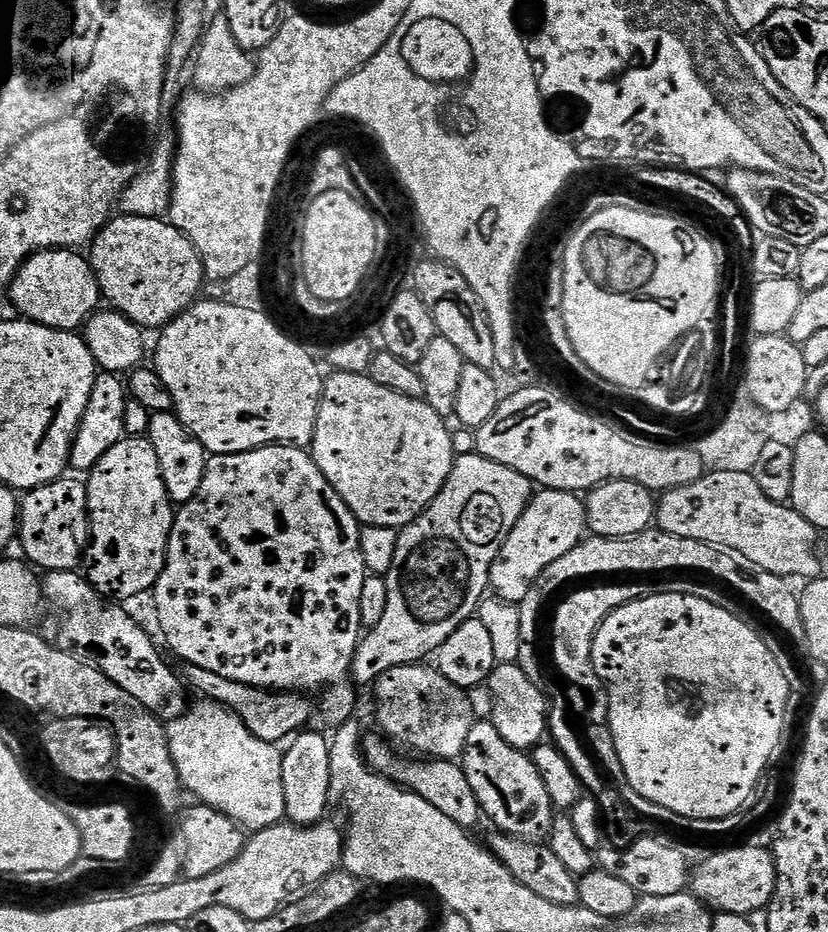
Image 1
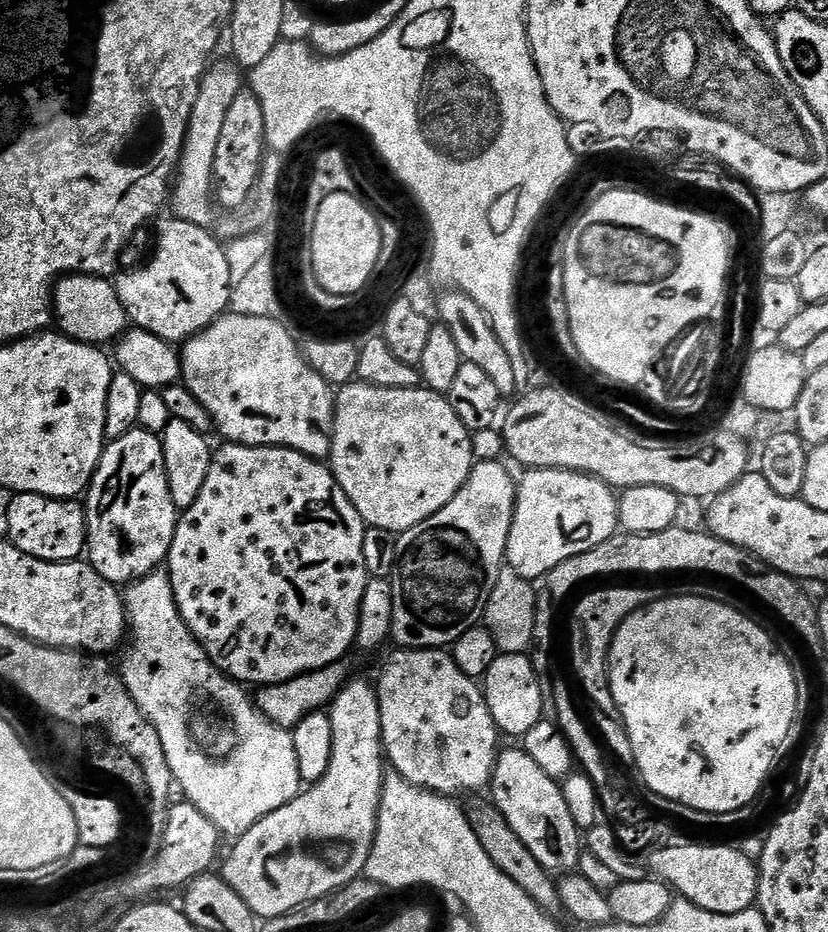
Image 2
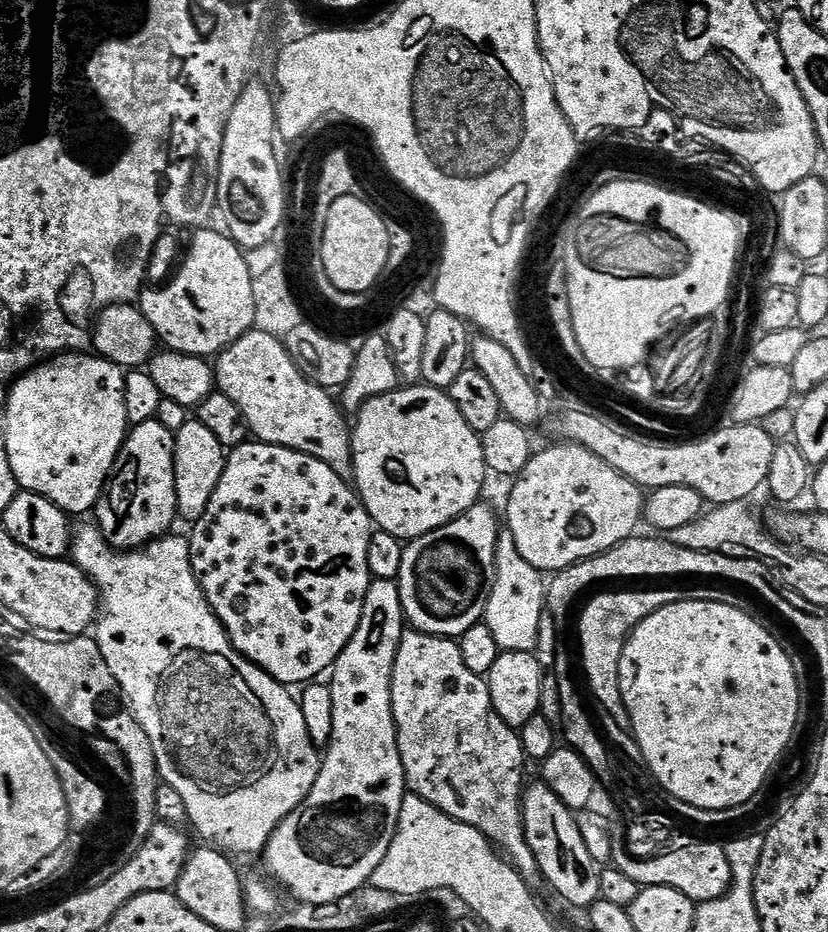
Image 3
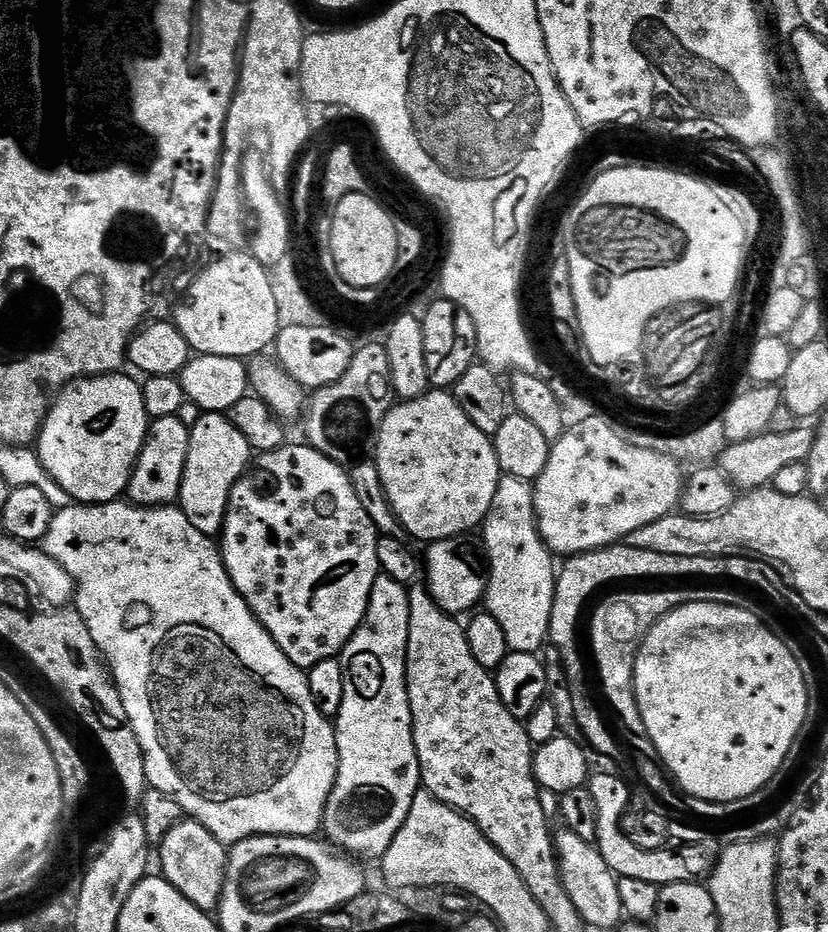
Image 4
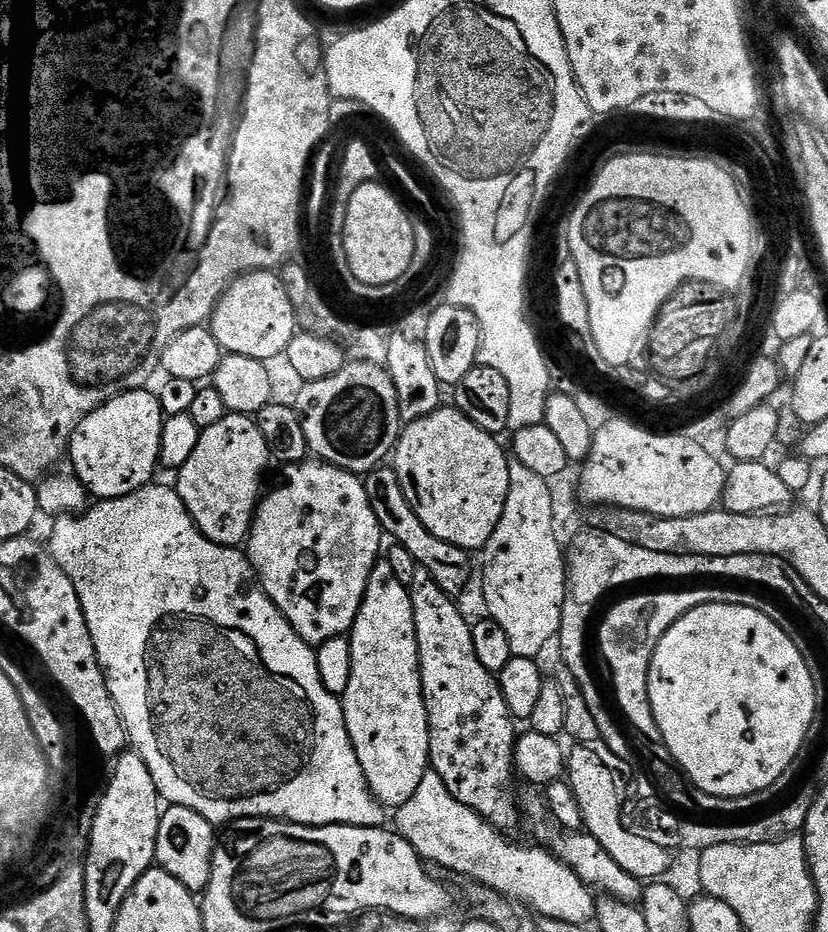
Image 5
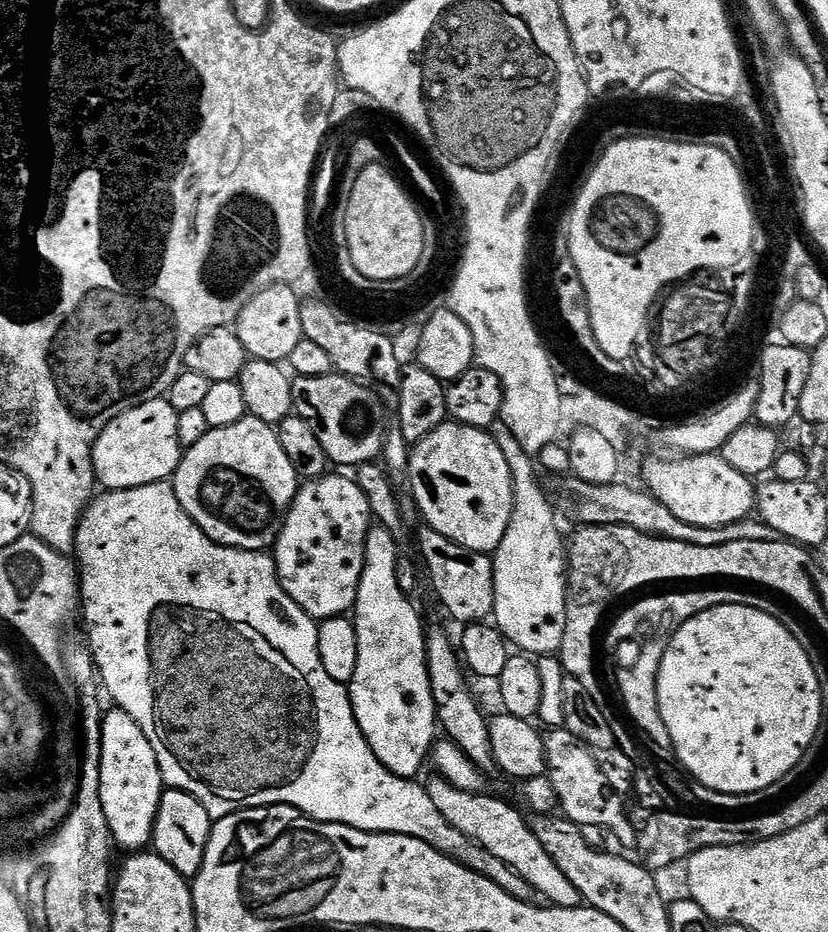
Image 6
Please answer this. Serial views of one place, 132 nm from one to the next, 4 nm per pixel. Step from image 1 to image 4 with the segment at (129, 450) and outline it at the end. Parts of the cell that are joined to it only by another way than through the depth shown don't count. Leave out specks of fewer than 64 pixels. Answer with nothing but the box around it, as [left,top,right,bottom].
[126,416,190,506]

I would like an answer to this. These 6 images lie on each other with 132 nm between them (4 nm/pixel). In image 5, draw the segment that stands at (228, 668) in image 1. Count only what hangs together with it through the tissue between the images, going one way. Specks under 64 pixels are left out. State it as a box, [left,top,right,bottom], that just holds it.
[246,458,382,646]

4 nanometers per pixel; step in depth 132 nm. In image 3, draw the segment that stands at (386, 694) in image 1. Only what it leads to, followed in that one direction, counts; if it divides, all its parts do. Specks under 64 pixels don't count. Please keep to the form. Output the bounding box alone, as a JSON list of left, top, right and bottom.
[392,630,546,890]

